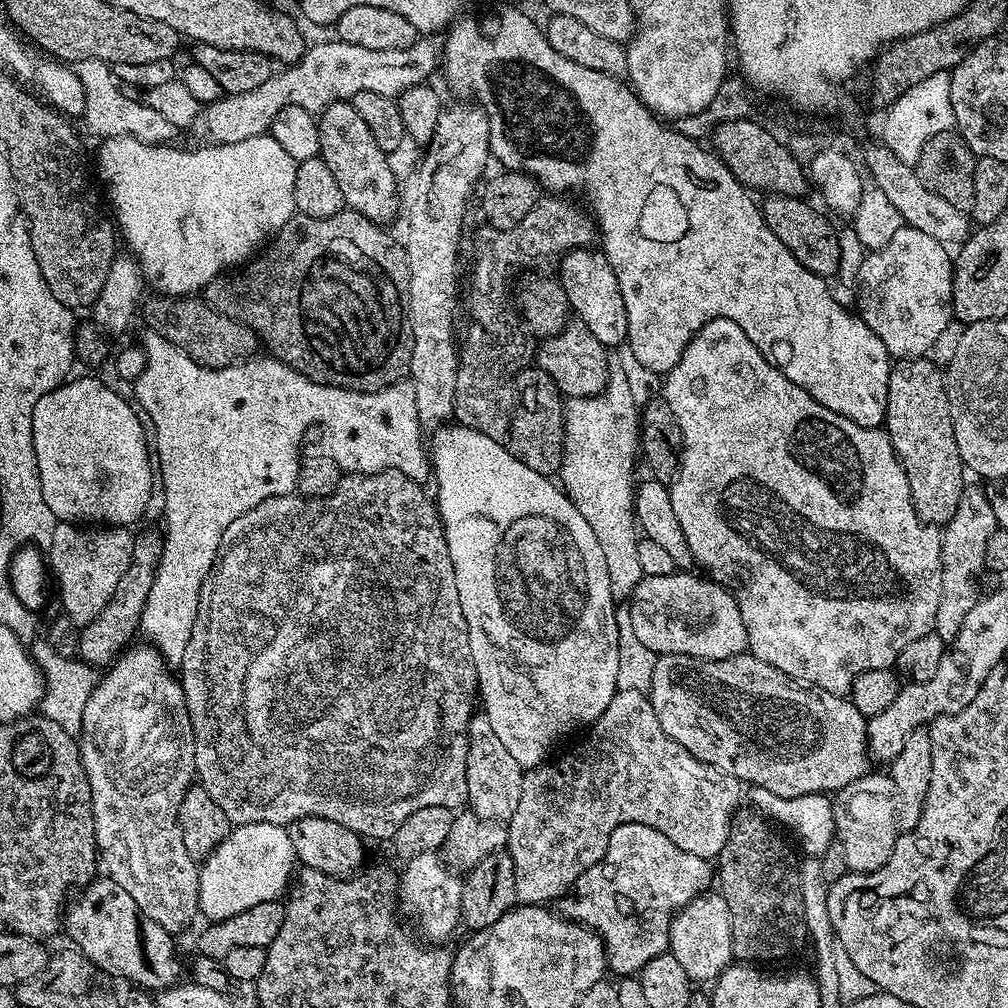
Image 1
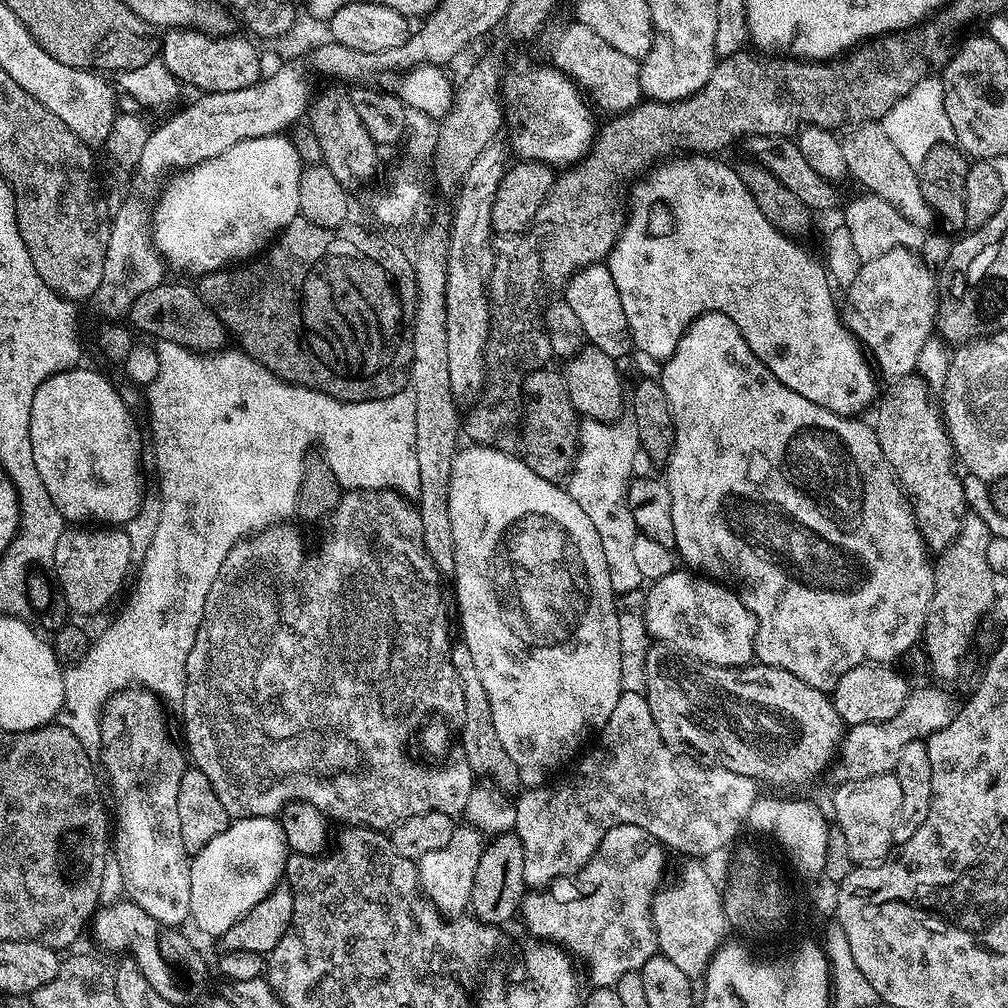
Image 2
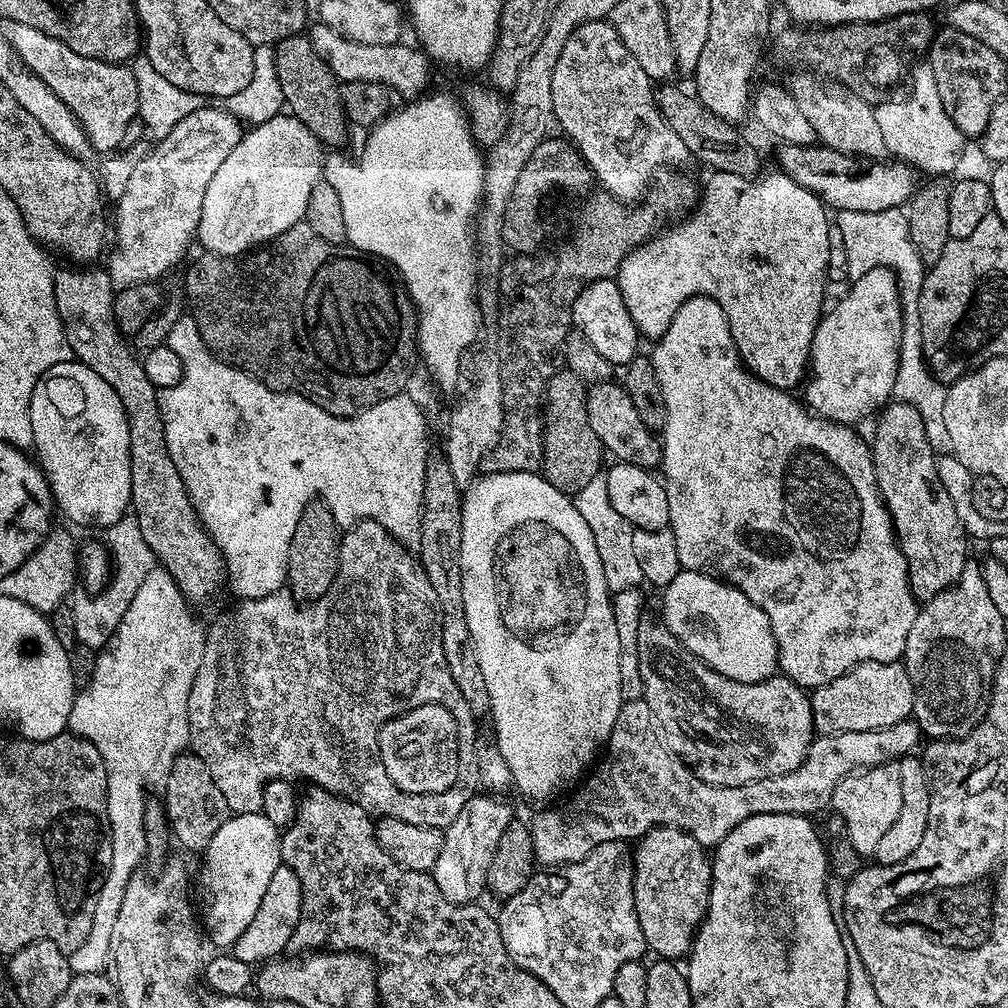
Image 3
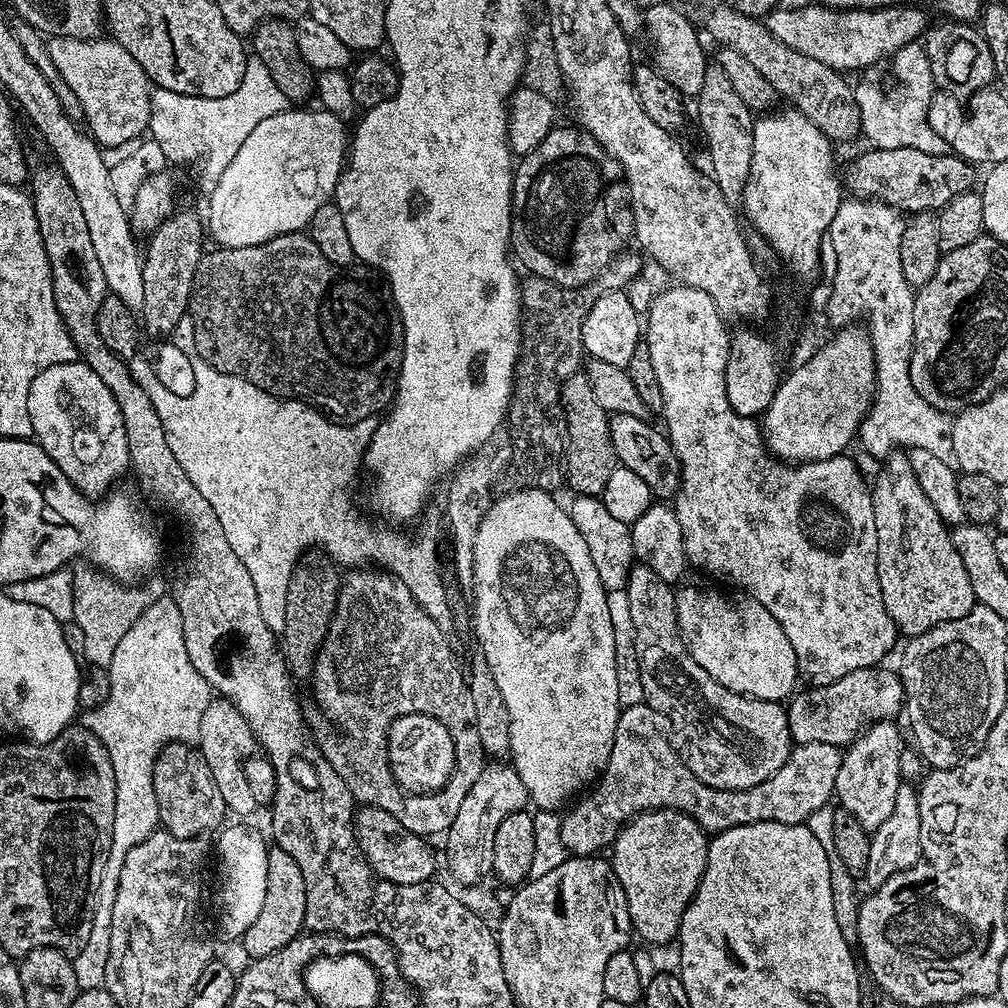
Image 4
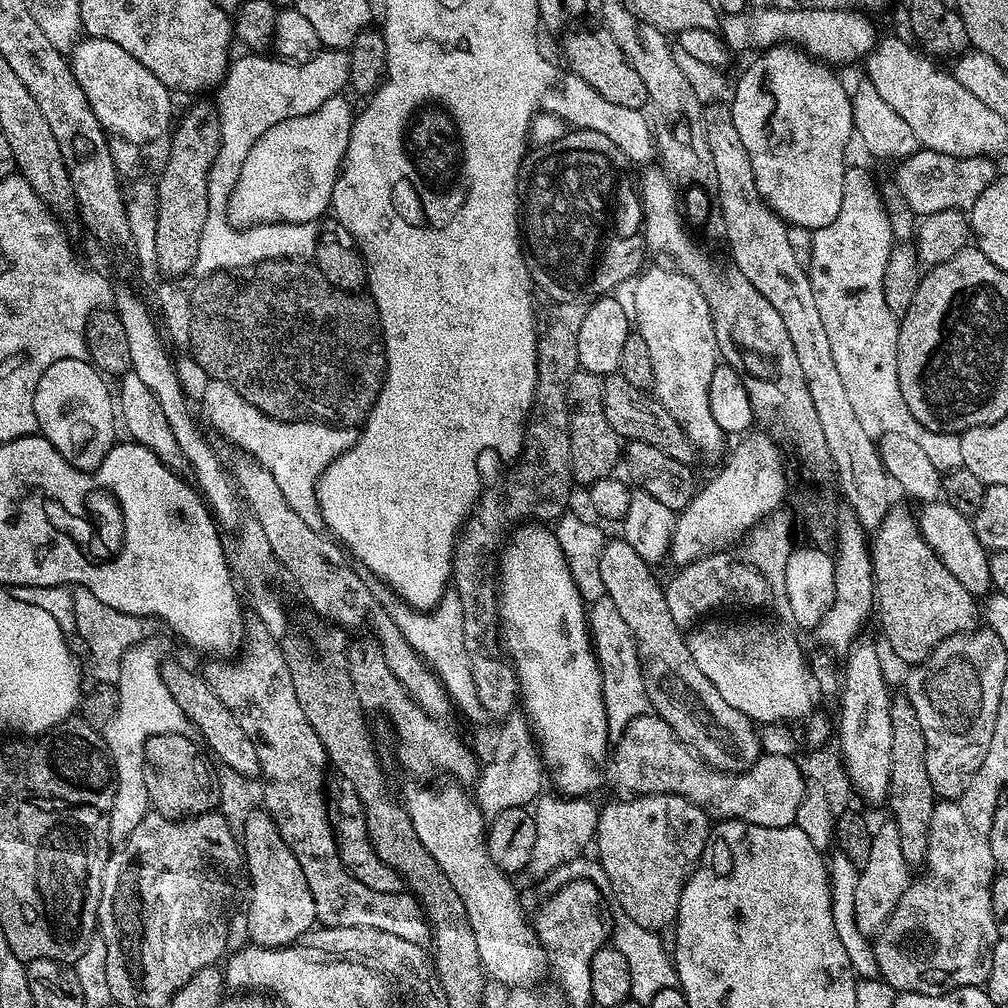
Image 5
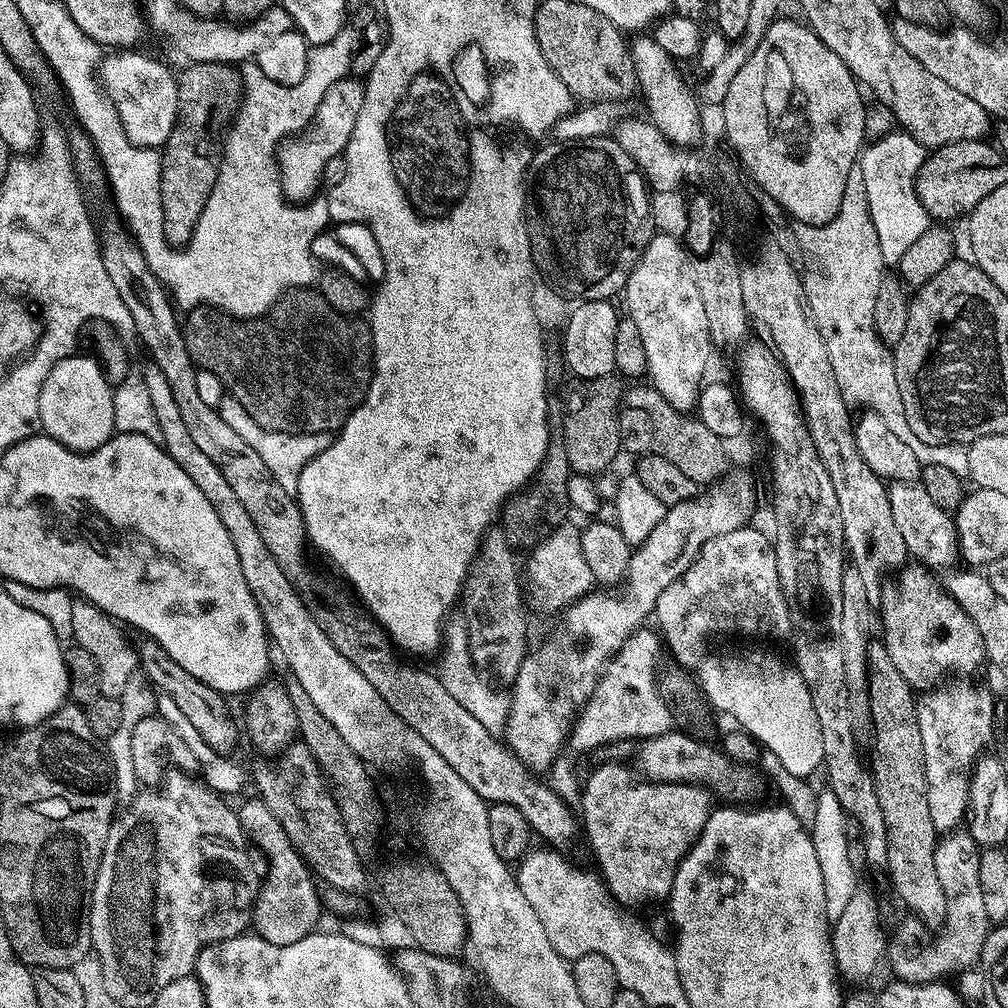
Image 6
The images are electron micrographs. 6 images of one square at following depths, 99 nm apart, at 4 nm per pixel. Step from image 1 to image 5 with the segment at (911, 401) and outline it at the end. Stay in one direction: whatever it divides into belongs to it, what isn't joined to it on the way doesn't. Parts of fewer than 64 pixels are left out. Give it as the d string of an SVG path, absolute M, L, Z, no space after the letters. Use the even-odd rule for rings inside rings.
M893 506L889 512L886 514L886 518L884 521L880 524L879 528L875 529L874 532L874 539L871 541L870 544L870 551L872 553L872 579L874 581L874 604L875 607L878 609L878 616L880 612L880 628L882 631L884 631L884 636L886 639L888 639L888 644L890 647L892 647L892 652L894 655L897 656L900 660L905 660L906 663L908 663L908 666L916 666L919 665L921 662L927 661L928 657L931 656L933 648L937 648L938 645L940 645L941 642L943 642L946 638L950 638L951 636L958 636L961 634L967 634L973 629L977 627L978 624L978 600L977 597L974 597L970 594L970 590L966 590L966 586L962 586L962 582L958 582L958 578L954 578L954 574L950 574L950 570L946 570L946 566L942 566L942 562L938 558L938 554L934 554L934 550L932 547L929 546L928 543L925 542L925 540L922 538L922 534L920 533L920 526L917 520L917 517L914 515L914 512L911 512L908 508L900 508L900 506Z

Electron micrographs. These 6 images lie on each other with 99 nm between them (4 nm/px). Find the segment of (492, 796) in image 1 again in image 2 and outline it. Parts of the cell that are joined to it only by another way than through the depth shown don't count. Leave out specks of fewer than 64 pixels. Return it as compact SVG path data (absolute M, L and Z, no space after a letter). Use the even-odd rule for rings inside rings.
M462 642L452 645L452 665L456 671L456 681L462 686L462 710L460 716L460 744L464 747L463 759L472 768L477 777L493 780L505 790L512 790L520 784L514 762L510 762L510 754L502 750L502 742L498 742L498 734L494 730L494 714L490 710L490 697L482 687L482 678L470 654L470 646Z

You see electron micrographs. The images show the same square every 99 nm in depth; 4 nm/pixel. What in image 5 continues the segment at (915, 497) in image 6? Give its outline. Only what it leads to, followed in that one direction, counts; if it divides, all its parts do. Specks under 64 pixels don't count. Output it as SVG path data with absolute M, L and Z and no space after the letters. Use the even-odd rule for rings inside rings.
M936 499L932 503L925 503L918 512L918 523L922 538L938 554L942 566L970 590L970 594L977 598L989 595L992 588L992 575L990 574L990 553L988 549L978 542L978 534L974 530L971 519L954 510L953 506L945 503L943 499Z

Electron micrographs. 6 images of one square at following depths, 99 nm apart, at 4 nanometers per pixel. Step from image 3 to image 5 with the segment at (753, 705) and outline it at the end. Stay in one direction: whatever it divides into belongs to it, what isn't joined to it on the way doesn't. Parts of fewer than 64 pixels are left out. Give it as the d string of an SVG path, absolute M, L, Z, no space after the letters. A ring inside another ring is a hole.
M616 538L609 539L600 551L598 570L602 574L605 593L612 599L614 606L618 606L618 614L622 614L626 626L630 626L630 634L636 640L651 711L664 720L670 730L674 730L676 737L687 744L709 768L716 768L719 772L742 772L745 768L752 767L762 755L757 725L746 714L734 710L734 706L730 706L722 698L722 694L714 690L710 678L706 678L706 674L702 674L702 670L694 666L685 633L676 625L674 618L670 618L664 588L652 577L653 569L642 558L638 558L634 546L630 546L623 538Z

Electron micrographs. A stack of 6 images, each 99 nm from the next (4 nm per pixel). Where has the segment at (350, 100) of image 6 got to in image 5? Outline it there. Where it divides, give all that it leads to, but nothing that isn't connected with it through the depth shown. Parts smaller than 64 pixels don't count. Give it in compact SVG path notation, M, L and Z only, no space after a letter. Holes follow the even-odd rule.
M341 94L339 96L332 96L326 102L322 102L322 106L318 106L318 110L314 110L308 116L294 117L289 120L278 122L276 126L270 127L264 134L253 143L253 148L249 154L246 155L245 162L242 163L241 172L238 174L236 185L234 186L231 194L228 196L228 221L237 226L247 226L249 224L310 224L319 221L319 216L323 212L329 211L332 202L332 191L336 185L336 178L342 171L344 162L344 155L348 149L350 142L350 134L352 133L352 121L354 119L354 108L348 105L347 95Z

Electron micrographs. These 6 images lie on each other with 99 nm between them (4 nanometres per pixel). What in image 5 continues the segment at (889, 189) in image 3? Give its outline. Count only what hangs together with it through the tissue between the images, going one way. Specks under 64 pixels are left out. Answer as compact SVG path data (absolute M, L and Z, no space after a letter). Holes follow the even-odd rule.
M921 147L895 165L895 191L920 218L938 214L938 210L964 212L971 210L974 202L982 198L982 190L996 180L996 164L997 161L990 156L951 156Z

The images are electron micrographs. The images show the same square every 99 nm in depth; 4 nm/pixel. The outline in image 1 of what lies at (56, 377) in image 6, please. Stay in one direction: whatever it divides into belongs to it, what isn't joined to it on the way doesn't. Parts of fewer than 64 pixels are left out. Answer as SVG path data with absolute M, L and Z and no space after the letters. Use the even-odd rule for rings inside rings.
M84 376L81 380L69 379L38 398L32 415L34 454L38 458L42 498L46 498L46 506L50 506L57 521L132 526L136 519L139 521L143 517L146 502L150 502L154 464L150 459L149 437L148 440L144 437L145 421L129 404L114 389L107 388L92 376Z

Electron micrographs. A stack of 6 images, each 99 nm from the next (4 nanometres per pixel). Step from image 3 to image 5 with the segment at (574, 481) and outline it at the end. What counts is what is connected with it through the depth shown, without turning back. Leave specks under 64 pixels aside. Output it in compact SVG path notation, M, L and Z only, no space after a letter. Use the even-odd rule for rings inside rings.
M584 374L575 381L576 401L566 416L568 437L570 438L570 458L572 459L572 478L577 485L591 486L604 476L613 475L616 463L622 460L622 440L606 422L606 410L598 395L597 377ZM581 379L581 380L580 380ZM580 380L580 381L579 381ZM572 412L572 413L571 413Z

